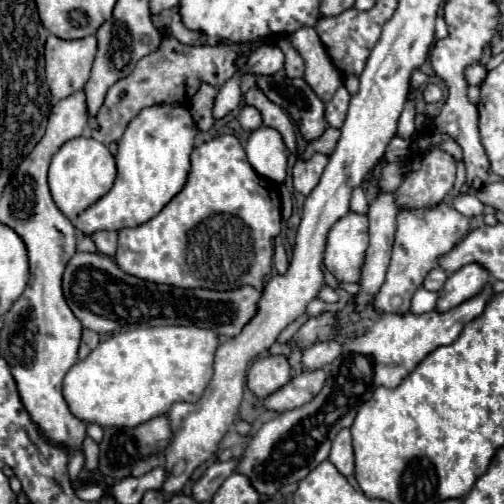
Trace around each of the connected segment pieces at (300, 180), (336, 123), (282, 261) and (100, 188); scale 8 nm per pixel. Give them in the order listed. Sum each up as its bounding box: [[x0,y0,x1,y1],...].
[[292,152,328,196],[326,86,350,128],[273,236,289,273],[48,136,116,220]]

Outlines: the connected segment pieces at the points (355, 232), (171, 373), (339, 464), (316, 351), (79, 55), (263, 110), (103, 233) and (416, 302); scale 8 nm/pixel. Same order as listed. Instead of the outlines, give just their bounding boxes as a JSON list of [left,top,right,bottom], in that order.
[[324,212,368,282],[64,326,218,428],[330,428,354,478],[302,340,342,370],[44,34,94,100],[244,86,296,154],[92,230,118,256],[410,288,438,314]]

